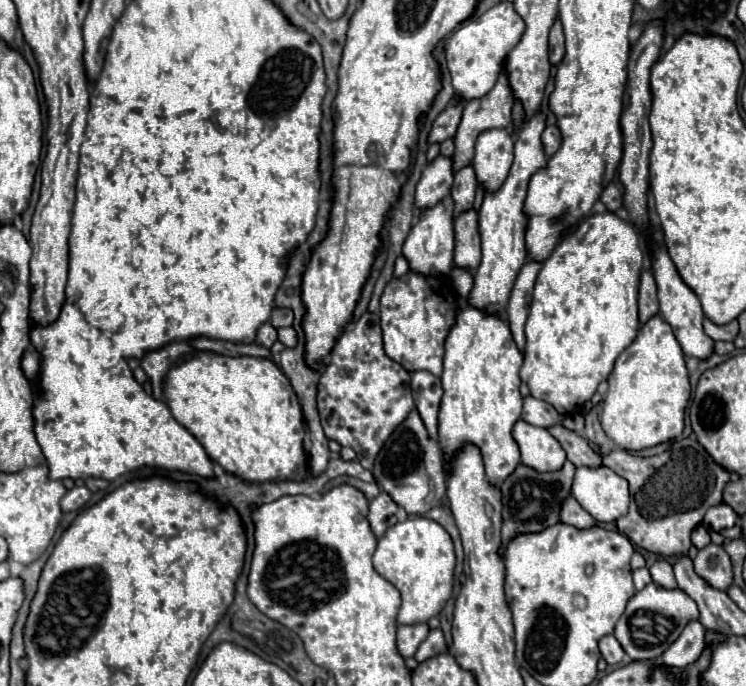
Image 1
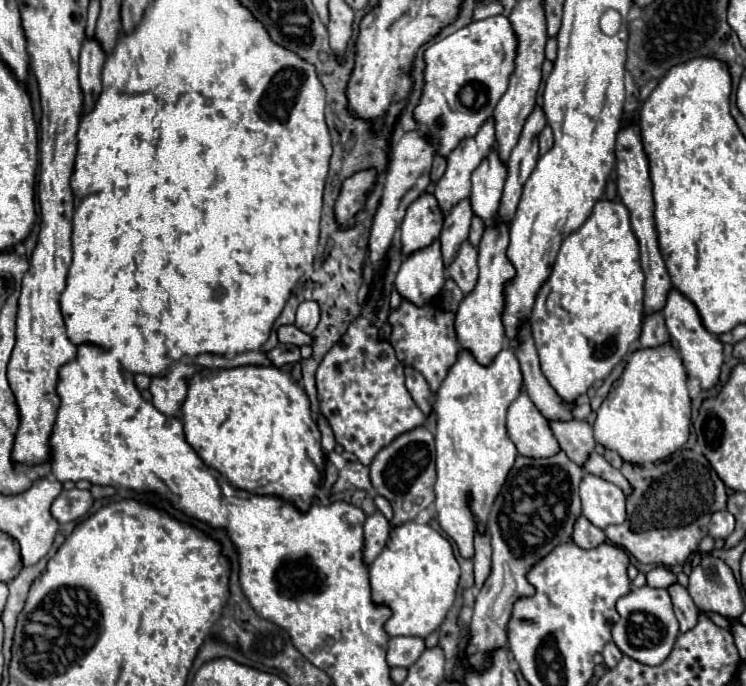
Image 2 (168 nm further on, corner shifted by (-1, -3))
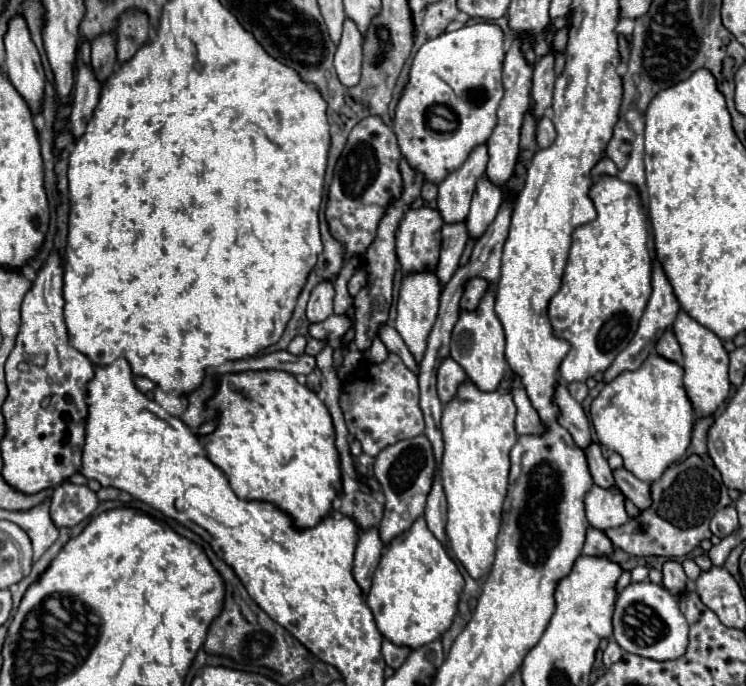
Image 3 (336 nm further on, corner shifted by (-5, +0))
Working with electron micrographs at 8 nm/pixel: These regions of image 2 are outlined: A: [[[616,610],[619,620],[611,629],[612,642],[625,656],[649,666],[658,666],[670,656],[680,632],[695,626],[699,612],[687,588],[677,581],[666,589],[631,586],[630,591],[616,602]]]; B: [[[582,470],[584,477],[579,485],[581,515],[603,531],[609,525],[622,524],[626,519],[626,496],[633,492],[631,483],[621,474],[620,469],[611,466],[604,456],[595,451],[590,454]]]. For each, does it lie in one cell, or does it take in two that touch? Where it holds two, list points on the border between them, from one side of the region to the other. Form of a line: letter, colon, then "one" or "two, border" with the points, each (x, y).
A: two, border (666, 589), (674, 616), (678, 621), (681, 631)
B: two, border (584, 473), (593, 473), (614, 483), (625, 497)

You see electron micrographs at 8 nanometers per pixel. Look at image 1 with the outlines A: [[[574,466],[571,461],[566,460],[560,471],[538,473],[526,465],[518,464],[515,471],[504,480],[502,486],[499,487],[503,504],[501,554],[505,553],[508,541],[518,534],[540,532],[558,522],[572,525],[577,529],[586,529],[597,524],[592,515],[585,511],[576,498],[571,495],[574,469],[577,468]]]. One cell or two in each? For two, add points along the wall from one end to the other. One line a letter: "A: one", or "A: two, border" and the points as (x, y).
A: two, border (570, 494), (561, 502), (559, 508), (560, 521)

